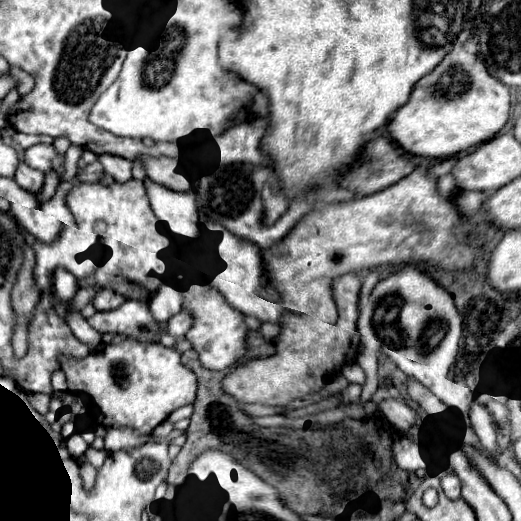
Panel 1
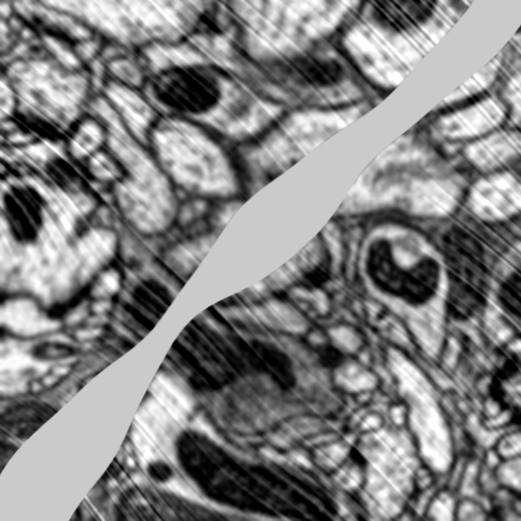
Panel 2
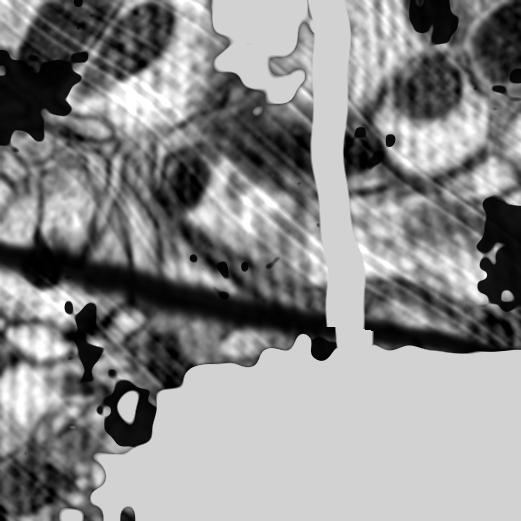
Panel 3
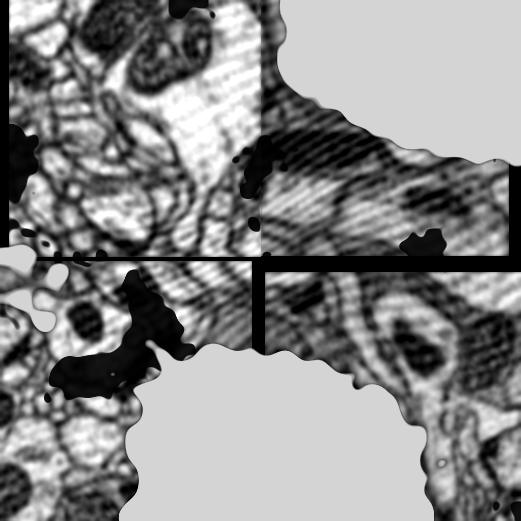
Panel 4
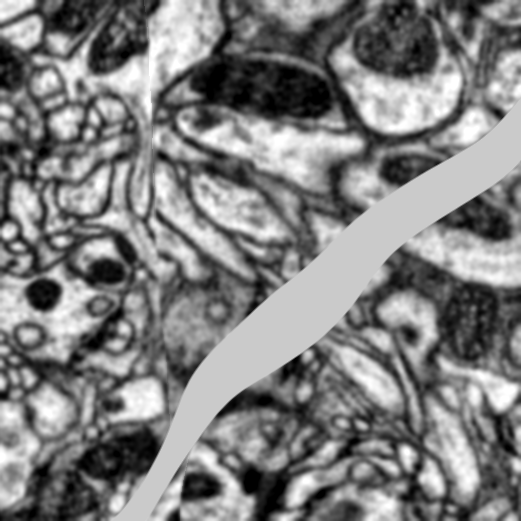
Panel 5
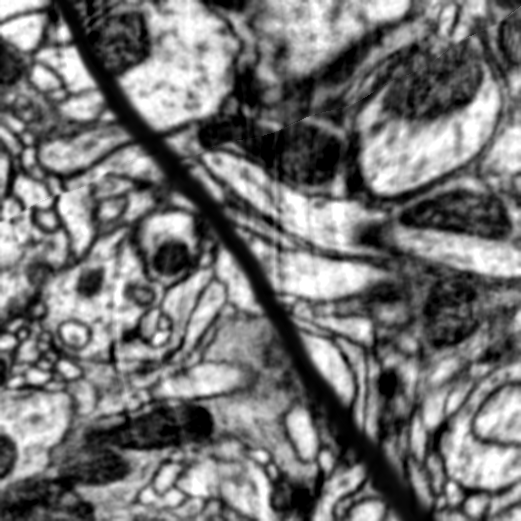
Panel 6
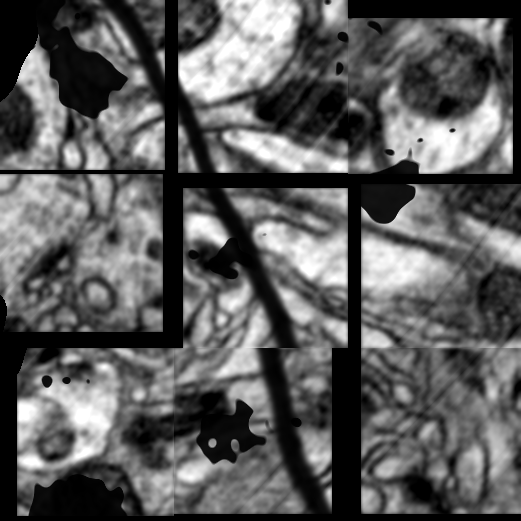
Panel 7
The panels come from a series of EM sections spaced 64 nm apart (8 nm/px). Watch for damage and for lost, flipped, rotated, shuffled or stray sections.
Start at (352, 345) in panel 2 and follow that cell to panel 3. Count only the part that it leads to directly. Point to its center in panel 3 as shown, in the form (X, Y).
(257, 337)

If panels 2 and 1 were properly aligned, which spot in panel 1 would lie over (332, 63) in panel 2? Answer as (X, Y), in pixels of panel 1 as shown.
(372, 151)

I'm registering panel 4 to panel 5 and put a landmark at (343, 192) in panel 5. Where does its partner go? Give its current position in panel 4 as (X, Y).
(367, 223)

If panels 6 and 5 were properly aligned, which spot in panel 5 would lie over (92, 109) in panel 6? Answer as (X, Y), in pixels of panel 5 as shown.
(82, 126)

